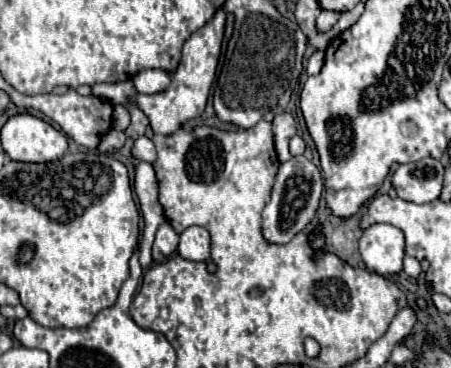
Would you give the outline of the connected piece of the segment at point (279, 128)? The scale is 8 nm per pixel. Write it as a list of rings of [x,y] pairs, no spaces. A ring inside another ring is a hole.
[[[283,112],[277,115],[272,121],[272,130],[275,134],[275,150],[281,162],[291,160],[289,154],[289,140],[297,134],[297,126],[293,116]]]

